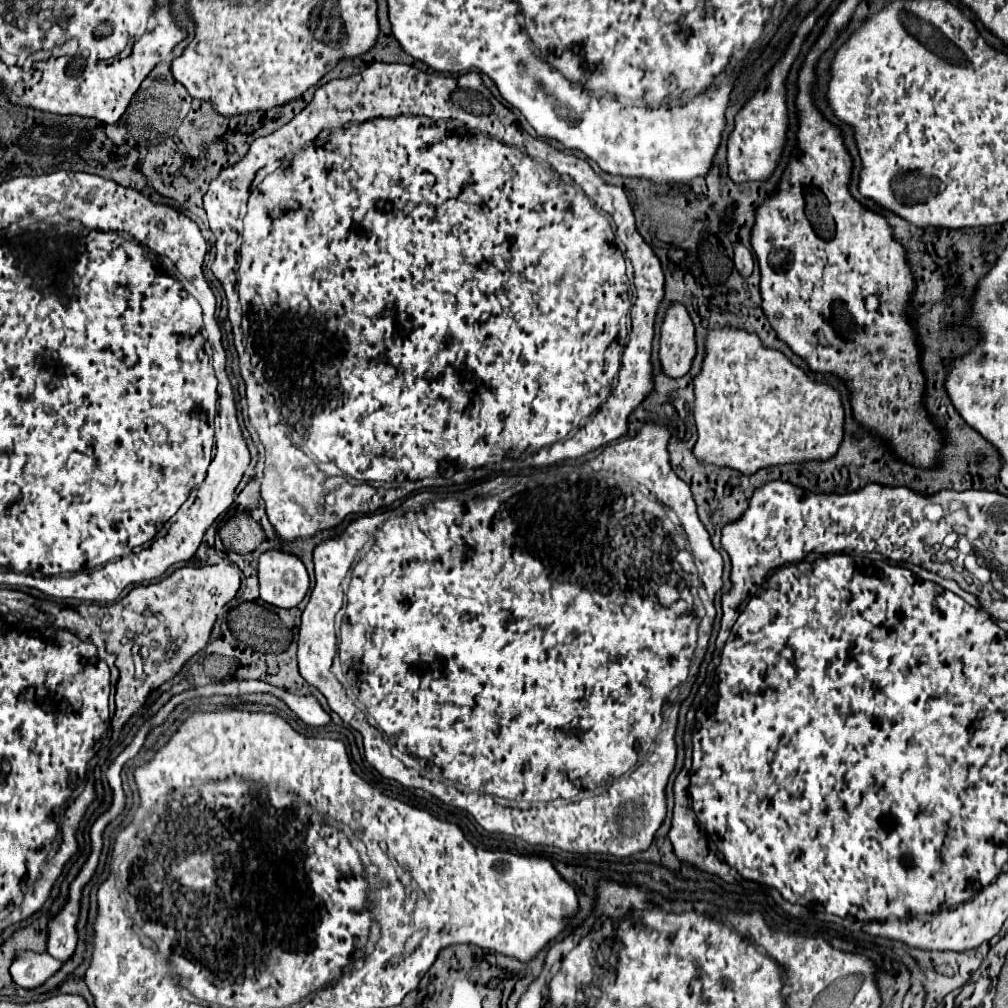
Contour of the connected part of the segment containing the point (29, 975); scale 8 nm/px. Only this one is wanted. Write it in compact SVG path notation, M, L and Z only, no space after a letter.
M22 951L16 955L16 959L10 965L12 981L24 989L38 987L44 983L50 975L54 975L62 967L60 961L56 961L48 953L34 953L34 951Z

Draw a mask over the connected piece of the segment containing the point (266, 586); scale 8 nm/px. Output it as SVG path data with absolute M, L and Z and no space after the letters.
M268 551L260 557L258 581L260 599L280 609L296 607L310 587L304 563L296 555L278 551Z

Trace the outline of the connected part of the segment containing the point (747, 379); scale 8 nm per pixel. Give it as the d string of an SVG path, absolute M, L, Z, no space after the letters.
M722 327L706 335L704 349L700 373L694 377L694 421L698 439L692 449L702 465L730 467L744 475L754 475L758 469L774 465L826 461L836 455L844 439L844 407L834 387L810 379L782 351L764 347L756 333Z

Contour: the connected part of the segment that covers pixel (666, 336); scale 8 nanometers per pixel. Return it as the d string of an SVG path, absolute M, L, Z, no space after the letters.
M672 303L660 327L660 365L664 375L680 379L690 371L690 363L696 355L694 325L684 305Z

